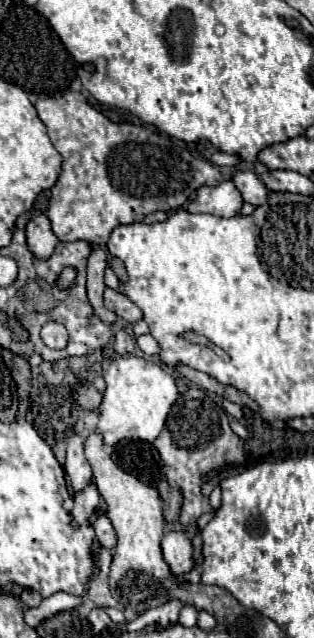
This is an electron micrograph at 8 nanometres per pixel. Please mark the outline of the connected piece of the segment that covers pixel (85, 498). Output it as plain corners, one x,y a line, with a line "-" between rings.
89,486
81,494
73,496
73,500
75,500
75,506
71,510
71,524
73,524
73,528
79,528
95,512
101,496
99,496
99,492
97,492
95,486

